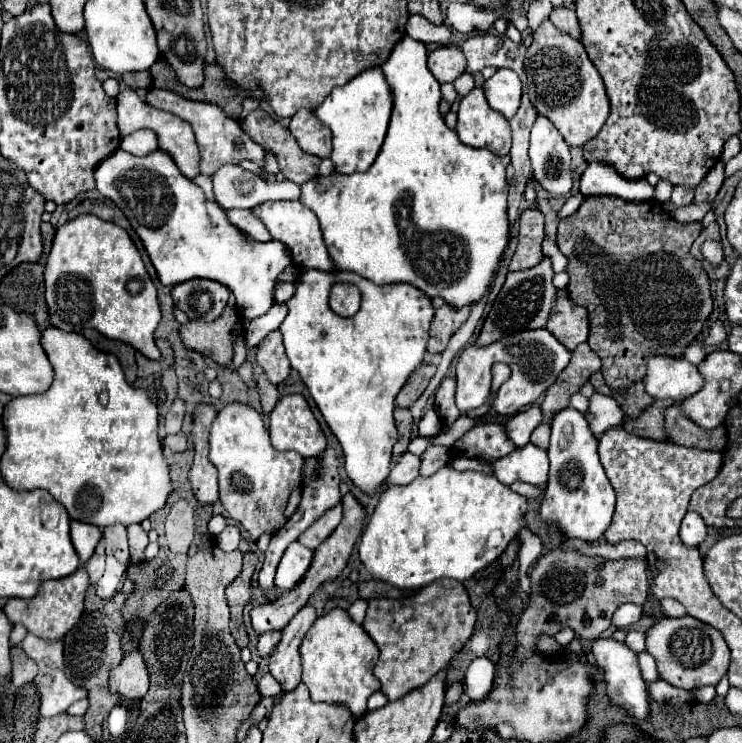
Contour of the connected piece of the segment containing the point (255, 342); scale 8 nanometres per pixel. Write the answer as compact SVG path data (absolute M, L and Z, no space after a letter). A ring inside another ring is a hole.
M275 303L271 307L269 313L265 313L263 317L251 319L245 333L246 349L254 349L259 345L259 341L264 339L273 329L279 329L279 323L285 319L287 315L287 307L281 303Z

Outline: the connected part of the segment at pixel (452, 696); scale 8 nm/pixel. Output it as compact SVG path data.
M453 684L451 687L446 689L445 704L444 706L452 706L459 701L461 694L463 693L462 684Z

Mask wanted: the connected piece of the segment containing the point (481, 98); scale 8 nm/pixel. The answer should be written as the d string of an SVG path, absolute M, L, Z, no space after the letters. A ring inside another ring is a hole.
M481 87L461 99L455 131L465 145L489 149L495 155L507 155L511 149L511 127L501 113L489 107Z

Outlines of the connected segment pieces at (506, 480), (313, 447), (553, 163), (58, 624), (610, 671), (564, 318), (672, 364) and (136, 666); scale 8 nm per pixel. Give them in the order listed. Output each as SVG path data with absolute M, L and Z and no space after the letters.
M527 443L525 447L515 447L505 459L497 459L491 463L495 477L503 485L511 485L515 481L531 483L531 485L545 485L549 473L549 459L547 451Z
M285 395L269 415L271 443L277 451L297 451L317 457L325 451L325 435L303 395Z
M537 117L531 129L529 157L537 183L553 195L571 189L571 155L563 135L547 117Z
M81 565L69 577L61 577L61 579L41 583L37 595L29 597L29 599L11 597L7 601L7 605L3 607L3 611L5 611L5 615L9 617L11 623L25 625L29 633L33 633L33 635L37 635L41 639L49 639L49 641L61 639L79 621L79 617L83 613L83 601L85 601L87 587L89 587L89 573Z
M595 639L591 647L591 657L595 659L595 665L603 671L603 681L605 681L609 701L617 707L623 707L623 711L635 721L647 721L649 719L649 697L645 691L645 681L637 667L635 651L625 647L625 643L615 643L613 639Z
M559 290L545 329L569 351L587 341L589 317L585 307L576 305L567 291Z
M653 355L647 363L647 375L643 383L645 383L645 391L651 397L659 397L659 399L669 397L681 401L693 395L703 385L703 379L697 367L683 357Z
M131 651L111 669L109 687L125 699L141 699L149 689L149 673L139 651Z

